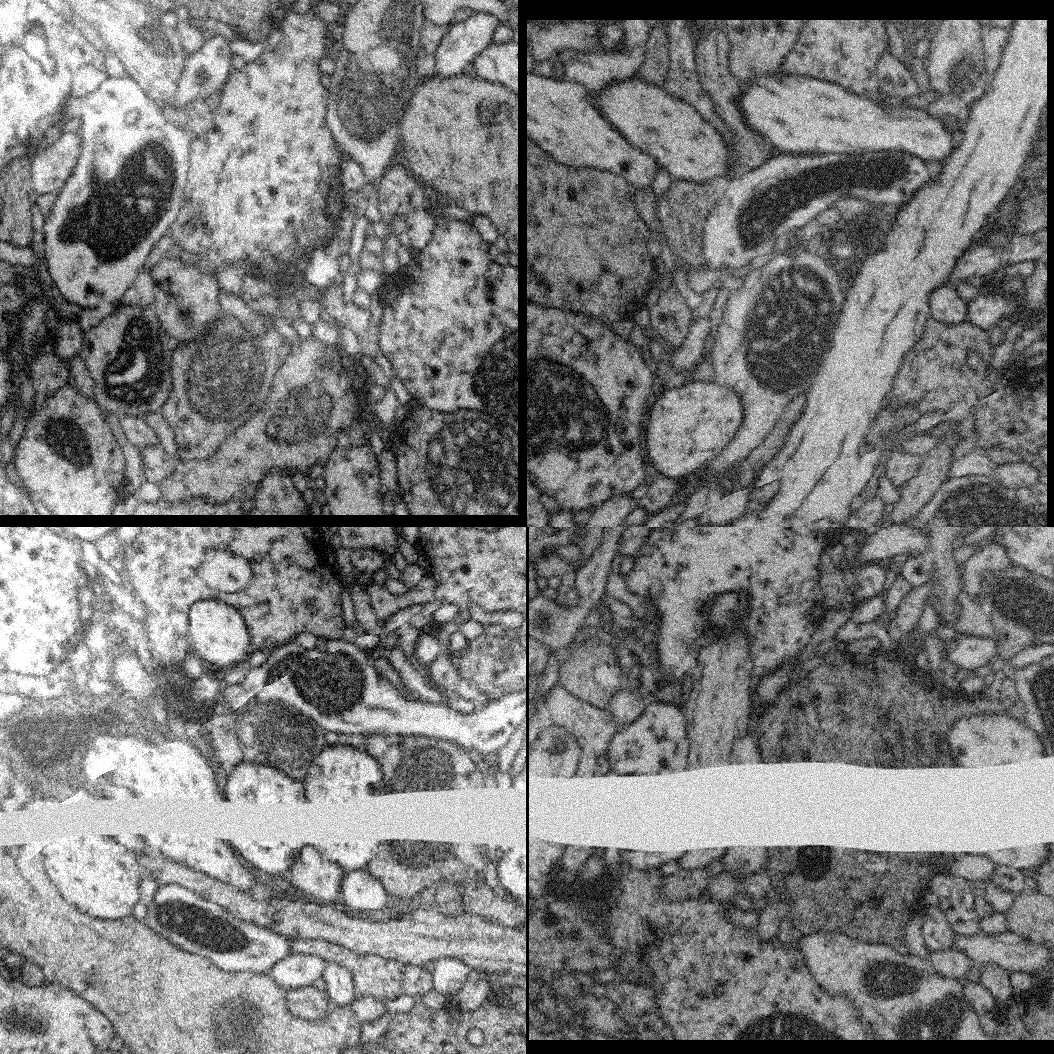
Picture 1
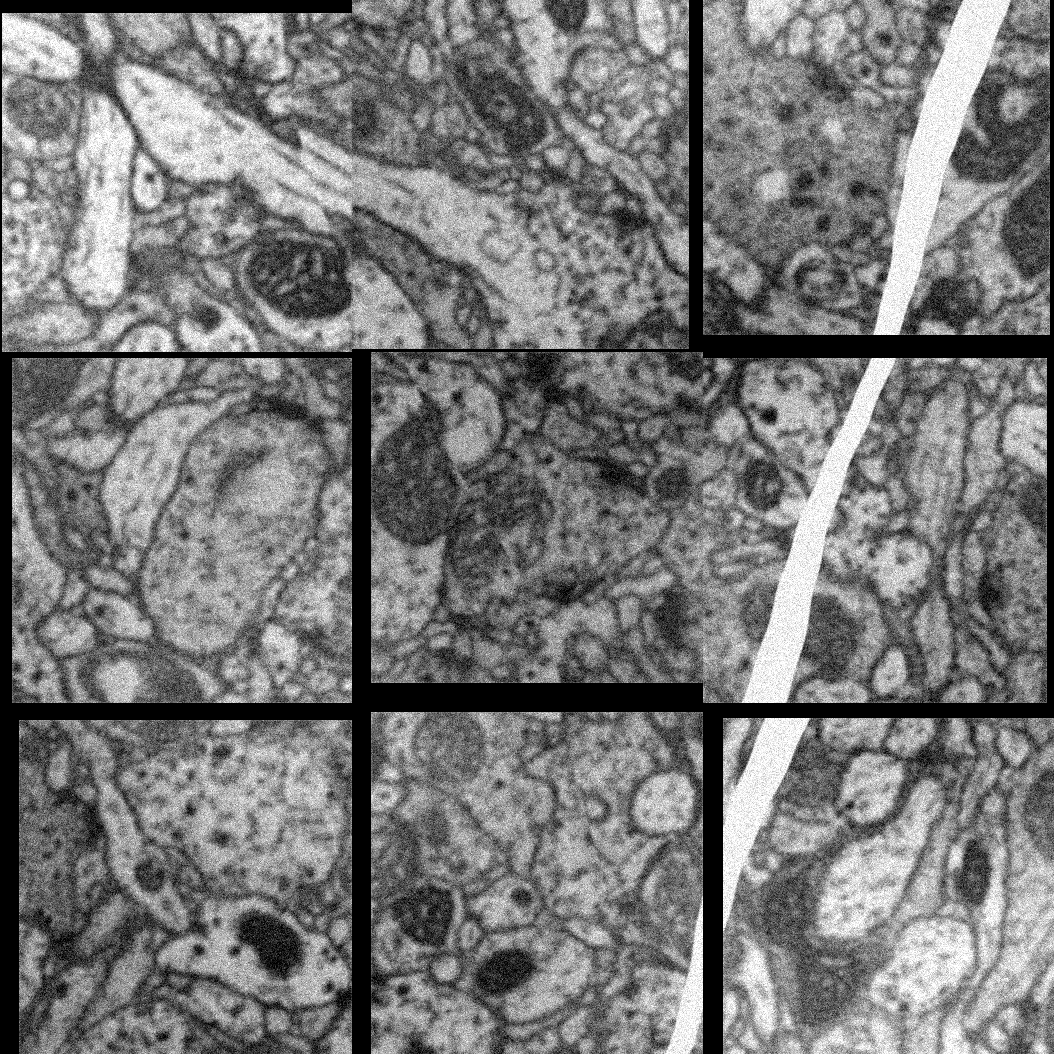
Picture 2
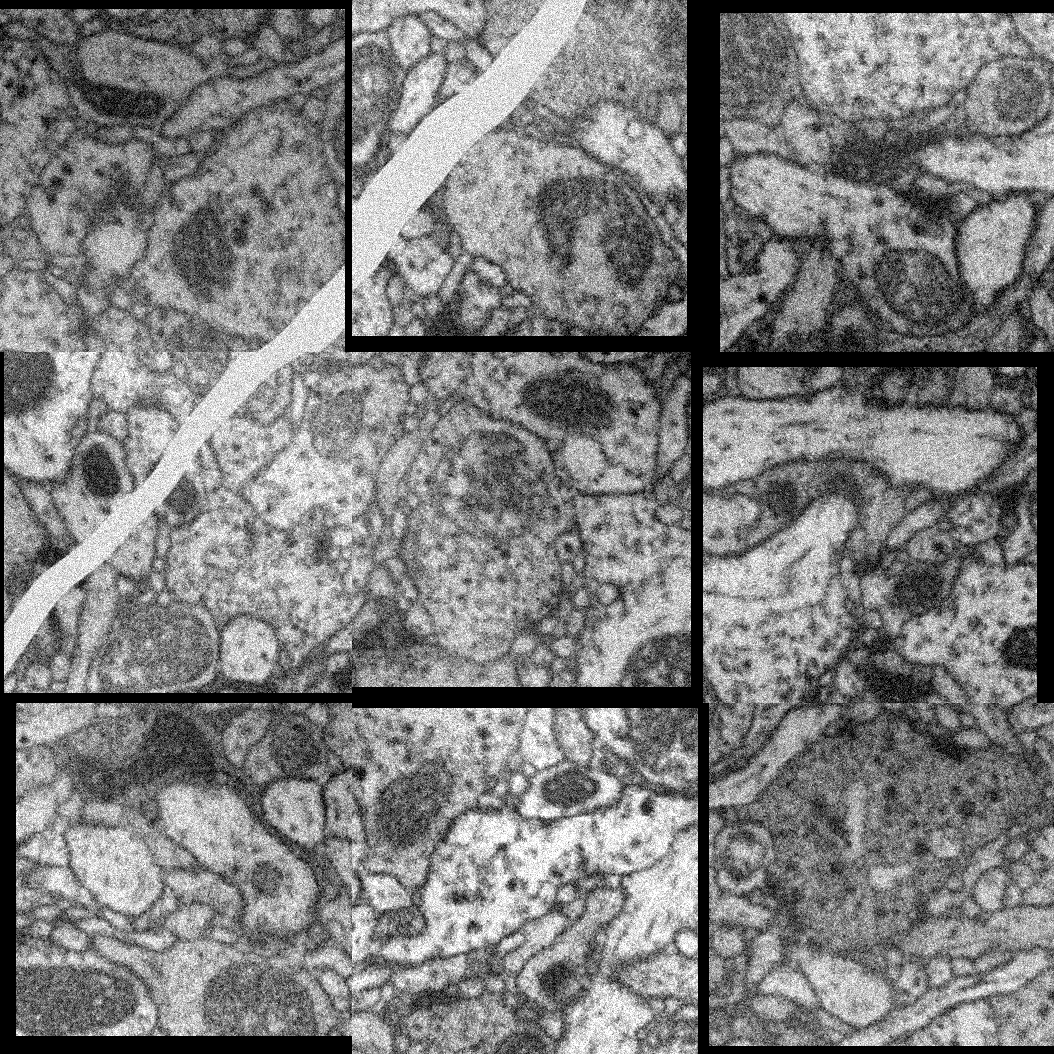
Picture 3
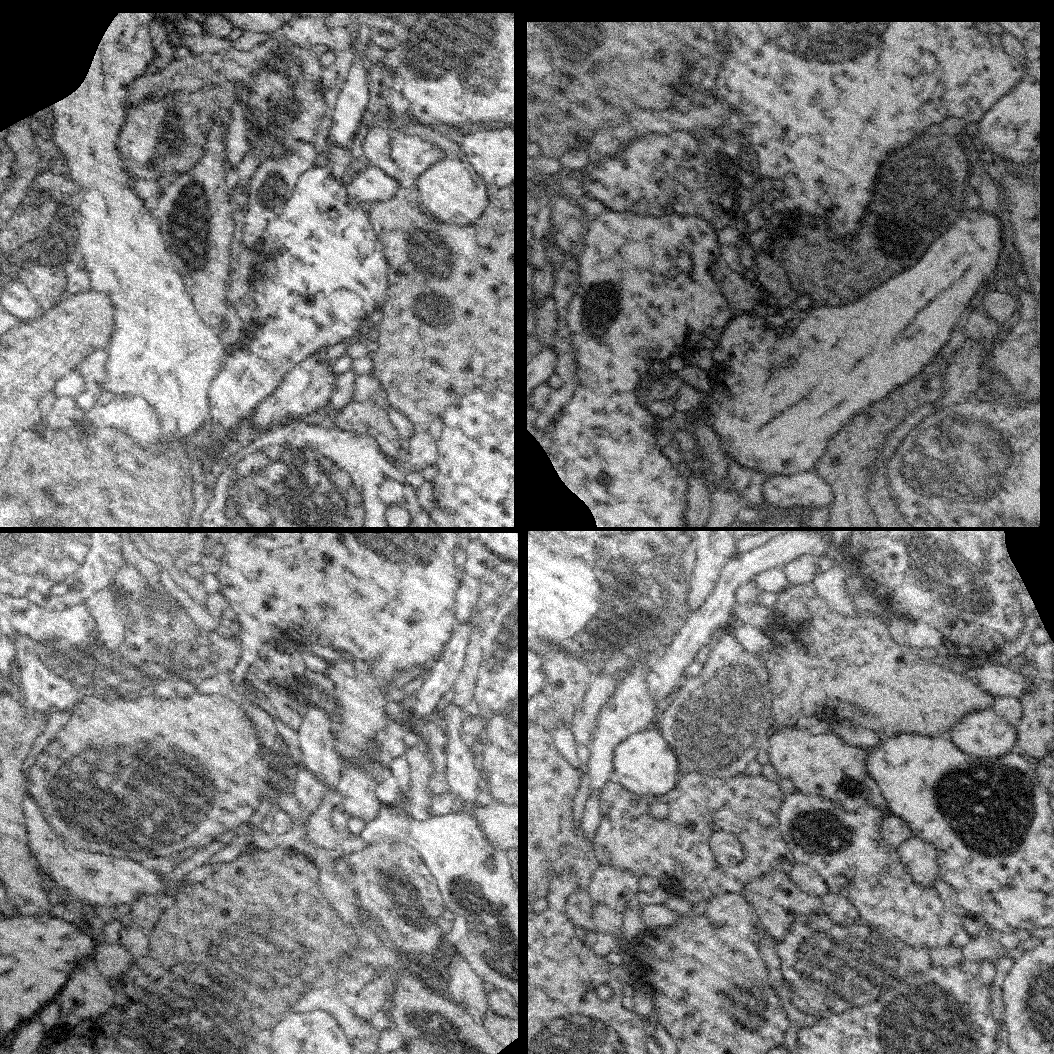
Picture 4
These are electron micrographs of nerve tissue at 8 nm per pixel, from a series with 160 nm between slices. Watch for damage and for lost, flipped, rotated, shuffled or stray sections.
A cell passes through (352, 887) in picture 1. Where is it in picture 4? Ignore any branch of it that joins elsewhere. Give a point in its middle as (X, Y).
(371, 184)

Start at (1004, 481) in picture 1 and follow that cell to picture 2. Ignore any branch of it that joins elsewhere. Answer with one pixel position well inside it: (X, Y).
(434, 11)

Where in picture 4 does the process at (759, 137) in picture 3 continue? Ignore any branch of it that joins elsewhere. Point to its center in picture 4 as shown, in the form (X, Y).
(111, 960)

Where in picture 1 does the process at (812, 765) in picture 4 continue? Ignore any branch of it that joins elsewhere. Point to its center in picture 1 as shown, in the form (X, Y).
(71, 460)

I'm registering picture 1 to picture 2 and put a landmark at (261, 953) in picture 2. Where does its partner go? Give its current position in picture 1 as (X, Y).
(115, 201)

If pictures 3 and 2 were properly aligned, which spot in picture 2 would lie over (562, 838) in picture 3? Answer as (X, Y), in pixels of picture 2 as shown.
(801, 472)

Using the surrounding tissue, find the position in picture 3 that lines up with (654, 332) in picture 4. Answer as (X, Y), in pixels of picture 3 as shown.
(1023, 591)

